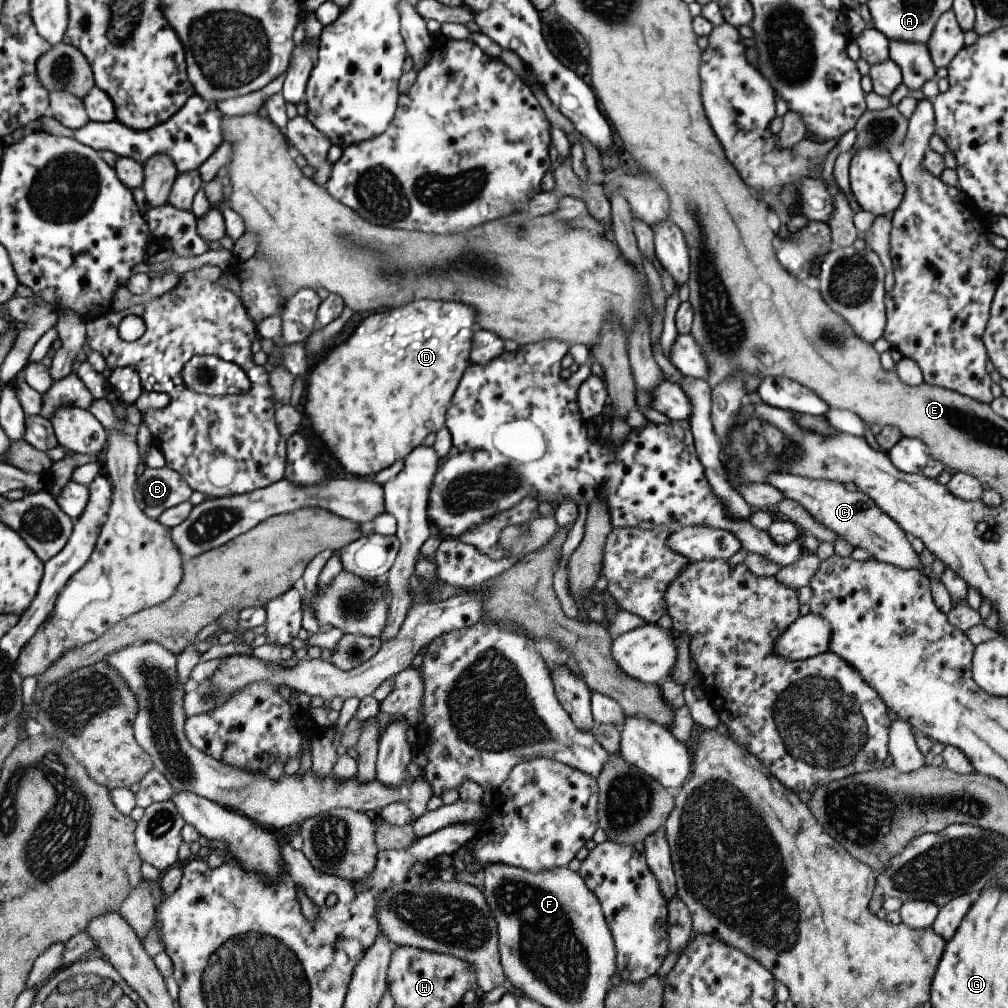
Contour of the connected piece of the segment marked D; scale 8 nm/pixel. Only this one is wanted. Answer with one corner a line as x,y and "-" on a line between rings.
417,300
417,302
411,302
411,304
405,304
405,306
399,306
399,308
393,308
393,310
385,310
384,312
375,312
375,314
369,314
367,318
361,320
361,324
353,330
351,338
347,338
340,342
337,346
331,347
327,352
335,352
333,356
325,356
321,362
319,360
307,370
307,380
304,384
303,398
300,403
300,411
309,416
309,422
311,422
312,430
315,430
314,434
321,440
324,448
329,452
337,462
341,465
341,468
353,476
363,478
363,476
377,475
380,470
386,469
391,466
395,460
404,459
409,452
411,452
416,446
422,444
423,439
430,432
437,432
444,426
445,413
449,404
451,404
451,398
459,379
463,374
463,370
466,370
467,365
471,362
469,360
469,350
471,350
471,336
475,334
475,330
479,330
477,326
477,314
471,306
465,306
465,304
457,304
457,302
433,302
433,300

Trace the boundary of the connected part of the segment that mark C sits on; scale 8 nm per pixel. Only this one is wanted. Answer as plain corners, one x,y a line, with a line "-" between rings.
786,472
767,474
765,483
779,490
785,499
799,504
817,524
837,534
837,538
845,540
853,549
859,547
867,550
870,558
877,562
903,570
913,568
928,574
929,568
919,568
919,553
911,548
906,534
897,526
896,521
883,514
875,502
862,492
848,492
839,482
809,480

